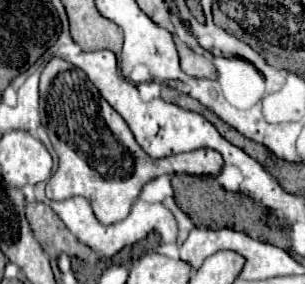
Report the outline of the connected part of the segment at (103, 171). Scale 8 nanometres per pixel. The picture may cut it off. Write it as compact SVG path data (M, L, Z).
M53 57L39 83L41 109L45 113L45 129L59 157L59 167L47 181L47 197L51 201L81 195L91 201L93 213L103 225L123 221L145 183L161 175L211 175L217 177L219 153L199 149L163 159L151 159L135 141L123 117L99 95L87 75L75 65Z

